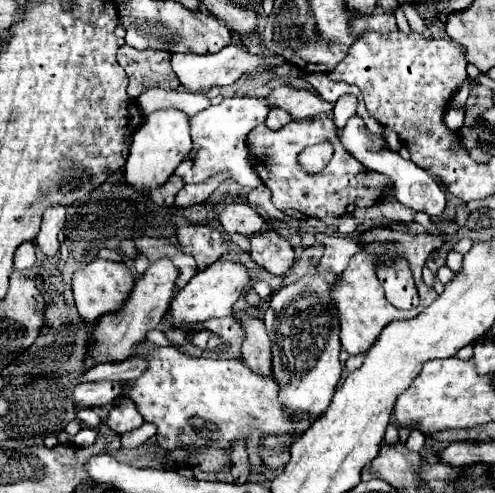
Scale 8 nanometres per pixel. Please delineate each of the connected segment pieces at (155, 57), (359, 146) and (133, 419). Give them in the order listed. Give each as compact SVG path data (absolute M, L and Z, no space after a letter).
M128 45L120 47L118 63L128 73L128 97L136 99L148 87L176 89L180 81L170 65L170 53L166 51L138 51Z
M358 115L350 117L348 123L346 123L346 127L340 129L340 139L342 139L344 149L346 149L352 157L356 157L366 169L384 173L384 175L388 175L388 177L392 179L392 183L394 183L394 187L396 187L396 189L394 189L394 191L396 191L396 199L398 199L402 205L412 207L414 211L424 211L424 213L428 213L428 215L432 215L432 217L442 215L442 211L446 209L446 195L444 195L442 187L436 183L436 179L434 179L432 175L428 175L426 171L422 171L420 167L416 167L412 161L406 161L406 159L402 159L398 153L390 151L390 147L388 147L388 143L386 143L384 139L380 139L380 137L368 133L364 121L362 121Z
M124 397L116 407L110 409L106 423L114 433L122 435L122 433L128 433L128 431L136 431L144 423L144 419L136 411L136 405L130 399Z

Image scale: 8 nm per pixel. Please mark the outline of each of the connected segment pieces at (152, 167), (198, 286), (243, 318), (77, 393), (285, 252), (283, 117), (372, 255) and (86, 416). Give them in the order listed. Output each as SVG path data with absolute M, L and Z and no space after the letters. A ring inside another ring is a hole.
M158 109L144 117L144 123L134 133L130 155L126 161L126 183L136 187L138 191L154 189L168 181L174 169L186 159L188 151L192 149L190 137L190 117L180 109Z
M218 259L204 271L196 273L186 287L182 287L176 297L172 299L168 319L172 325L192 325L192 323L202 323L212 317L228 317L232 315L232 305L236 299L242 295L242 291L248 291L252 287L252 269L246 267L240 261L232 259Z
M234 313L238 323L242 325L246 337L242 341L242 361L256 373L270 377L270 339L264 329L264 323L258 317L252 317L248 313Z
M102 381L102 383L80 383L72 391L74 405L78 407L102 407L110 405L118 395L122 395L124 383L112 383L112 381Z
M266 231L260 235L250 235L250 257L270 271L272 275L284 275L294 261L294 251L290 243L276 231Z
M274 107L270 113L268 113L268 119L264 121L270 129L280 129L280 127L284 127L286 123L290 123L292 121L292 117L290 117L290 113L286 113L284 109L278 109L278 107Z
M378 227L372 233L374 233L374 239L368 239L368 241L360 243L362 251L352 257L352 261L344 269L342 277L332 285L332 291L330 291L330 297L332 297L334 305L336 305L338 319L340 319L340 343L342 343L342 349L346 349L350 355L358 355L358 353L368 351L372 347L372 343L376 341L376 337L380 335L380 331L390 321L416 317L438 295L432 287L428 287L422 281L422 269L426 265L426 259L430 257L432 251L436 251L442 246L442 240L438 235L432 233L410 235L410 233L394 231L392 227L382 227L382 229ZM398 257L408 261L410 271L412 271L414 281L416 281L416 289L420 293L420 305L416 309L410 309L410 311L396 309L394 305L390 305L386 301L384 291L380 287L380 281L378 281L378 275L376 275L378 273L378 265L392 265Z
M78 409L76 411L76 419L80 419L90 429L96 429L100 425L100 417L92 409Z

